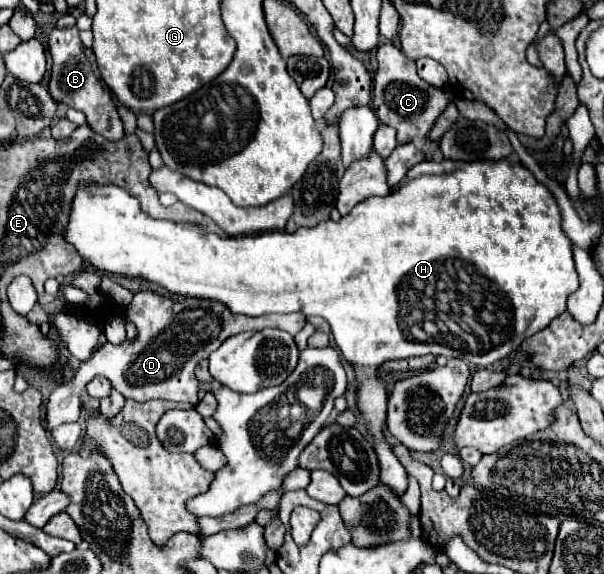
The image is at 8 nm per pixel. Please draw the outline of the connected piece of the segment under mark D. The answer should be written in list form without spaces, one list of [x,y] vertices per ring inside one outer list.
[[[140,291],[134,295],[127,306],[125,316],[138,327],[138,337],[134,341],[126,341],[124,345],[104,343],[100,349],[92,353],[92,359],[80,363],[74,379],[66,385],[60,385],[52,391],[46,403],[46,421],[50,429],[66,421],[78,421],[80,417],[80,395],[84,387],[96,375],[106,375],[116,391],[120,391],[126,399],[150,401],[150,399],[168,399],[168,401],[198,401],[198,381],[194,377],[194,367],[200,359],[206,359],[212,351],[220,347],[220,343],[242,331],[258,331],[266,327],[278,327],[296,335],[306,323],[304,315],[262,315],[262,317],[246,317],[234,315],[228,307],[216,301],[206,299],[182,299],[172,301],[158,293]]]

